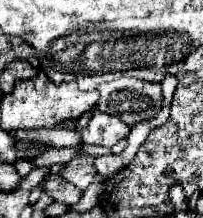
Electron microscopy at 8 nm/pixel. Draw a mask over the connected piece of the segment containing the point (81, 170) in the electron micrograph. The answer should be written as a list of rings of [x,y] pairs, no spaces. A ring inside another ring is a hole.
[[[78,156],[78,158],[70,160],[68,164],[64,164],[58,174],[64,182],[70,182],[70,184],[78,186],[80,190],[86,190],[86,186],[92,182],[92,178],[96,174],[94,160],[96,160],[94,156]]]

